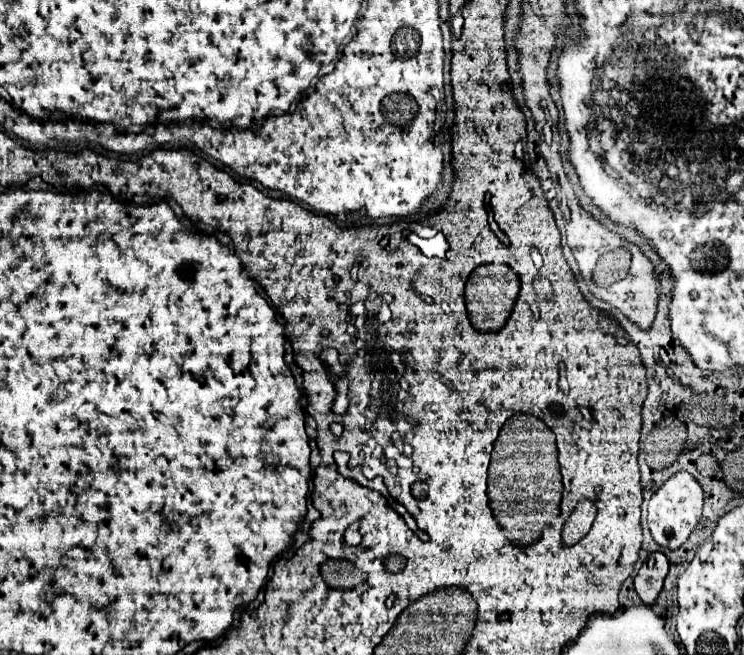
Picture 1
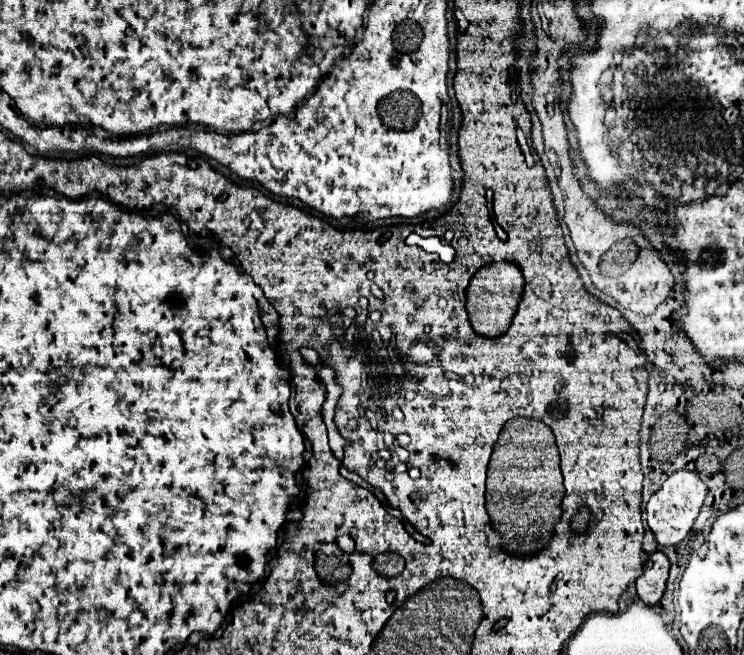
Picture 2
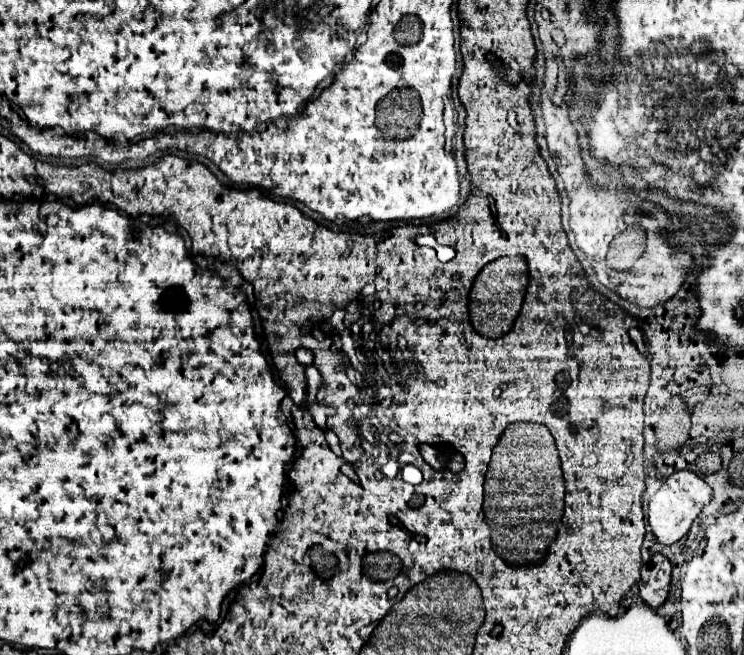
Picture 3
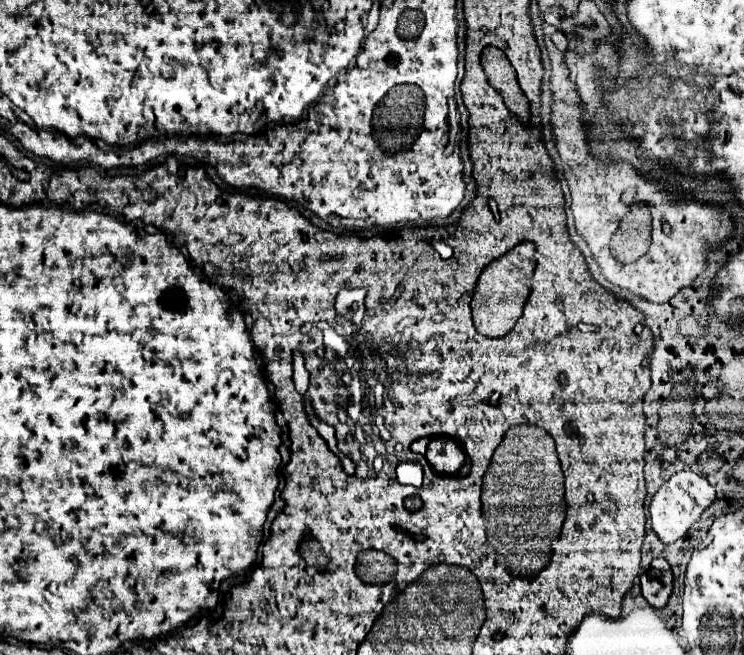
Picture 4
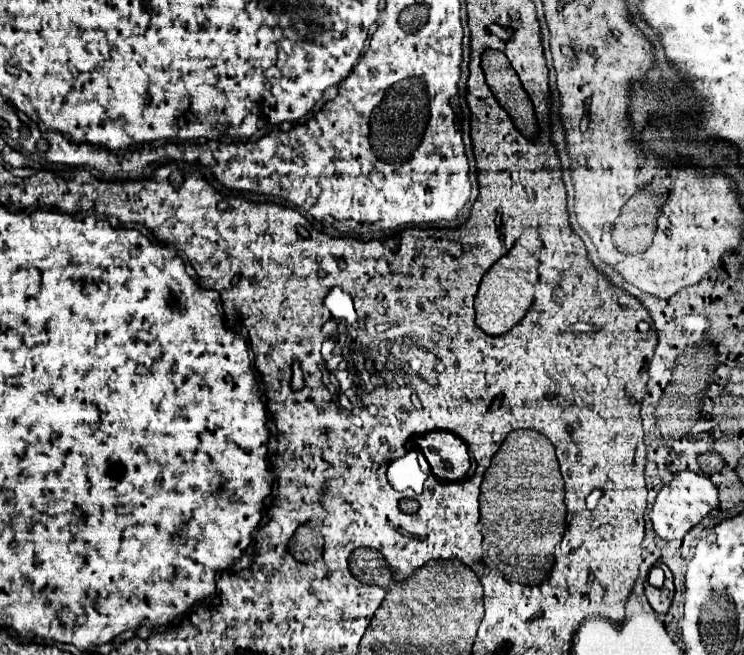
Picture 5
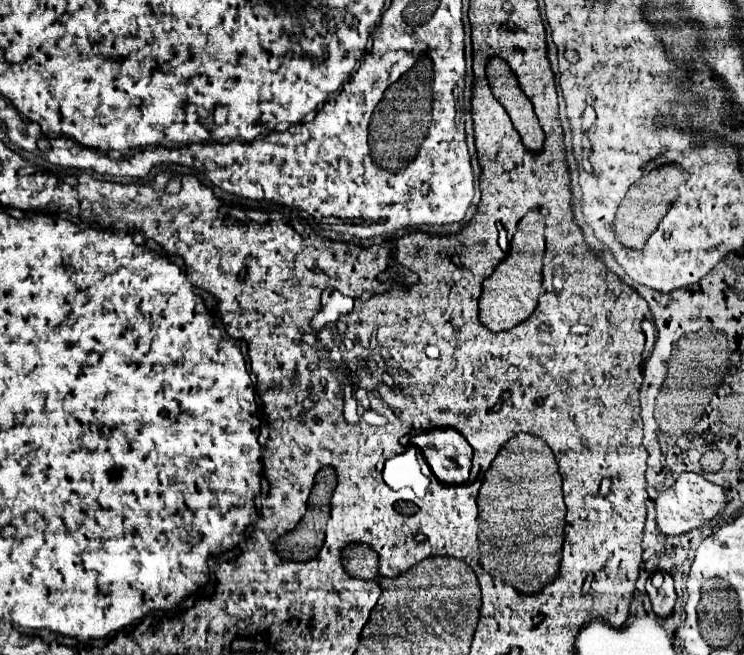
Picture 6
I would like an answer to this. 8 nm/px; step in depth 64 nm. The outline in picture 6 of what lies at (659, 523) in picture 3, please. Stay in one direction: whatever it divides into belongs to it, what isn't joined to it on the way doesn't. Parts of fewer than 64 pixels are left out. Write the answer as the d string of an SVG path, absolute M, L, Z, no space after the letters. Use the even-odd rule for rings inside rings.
M684 472L672 486L668 486L658 498L656 498L656 524L658 530L666 536L680 536L686 534L698 526L702 526L706 520L712 520L716 514L720 514L726 506L726 492L702 478L694 472Z

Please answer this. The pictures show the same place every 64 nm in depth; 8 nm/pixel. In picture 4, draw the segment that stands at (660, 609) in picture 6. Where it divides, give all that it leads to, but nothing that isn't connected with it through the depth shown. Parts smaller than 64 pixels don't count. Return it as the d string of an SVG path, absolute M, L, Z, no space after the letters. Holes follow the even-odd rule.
M664 558L652 560L652 568L660 572L660 578L650 578L648 574L640 576L642 596L652 608L664 608L672 592L672 570Z

